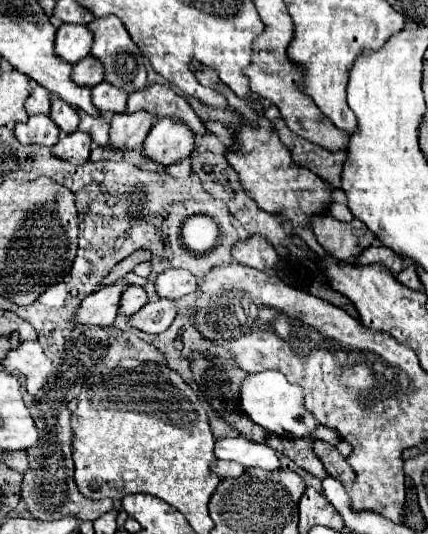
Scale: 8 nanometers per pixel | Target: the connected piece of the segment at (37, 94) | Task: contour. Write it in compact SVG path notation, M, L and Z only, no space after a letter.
M36 86L32 90L32 94L28 96L26 104L24 104L28 116L36 116L36 114L48 114L50 112L50 92L42 86Z

